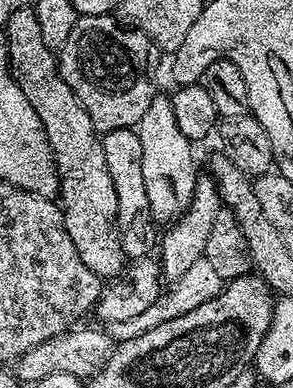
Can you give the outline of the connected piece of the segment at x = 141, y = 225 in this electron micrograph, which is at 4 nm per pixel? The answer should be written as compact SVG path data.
M137 129L113 130L101 135L104 161L108 163L108 176L112 176L112 188L116 188L118 205L118 235L127 259L142 260L155 253L160 242L160 230L148 204L148 192L144 188L144 171L140 168L141 148Z

